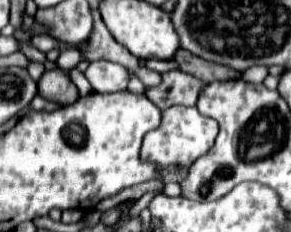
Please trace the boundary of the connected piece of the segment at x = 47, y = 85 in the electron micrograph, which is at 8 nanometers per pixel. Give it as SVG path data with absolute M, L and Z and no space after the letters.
M48 70L38 82L38 94L58 106L70 106L78 100L78 88L62 70Z

